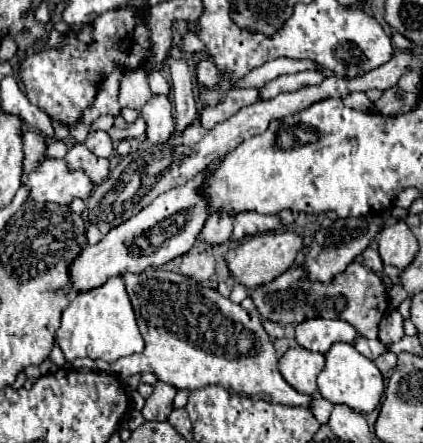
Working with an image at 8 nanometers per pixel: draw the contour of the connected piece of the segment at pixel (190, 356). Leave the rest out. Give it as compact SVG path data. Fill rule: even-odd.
M165 269L125 275L123 281L145 339L145 349L111 363L111 371L119 381L135 373L153 373L159 381L177 389L193 391L219 383L230 393L287 407L311 407L313 397L295 391L281 377L273 341L263 329L263 319L257 311L247 311L219 291Z

